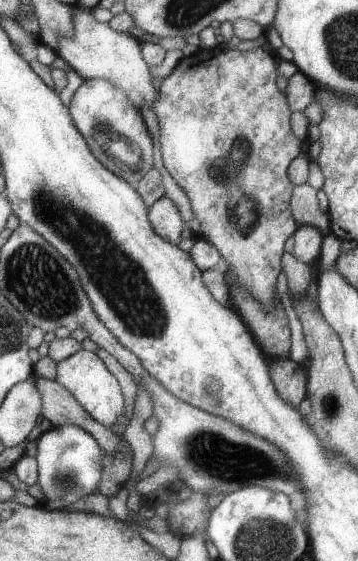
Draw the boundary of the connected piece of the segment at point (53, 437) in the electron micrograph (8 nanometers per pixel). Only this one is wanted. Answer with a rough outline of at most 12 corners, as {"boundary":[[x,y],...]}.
{"boundary":[[77,425],[37,443],[47,506],[65,509],[101,484],[105,451]]}

